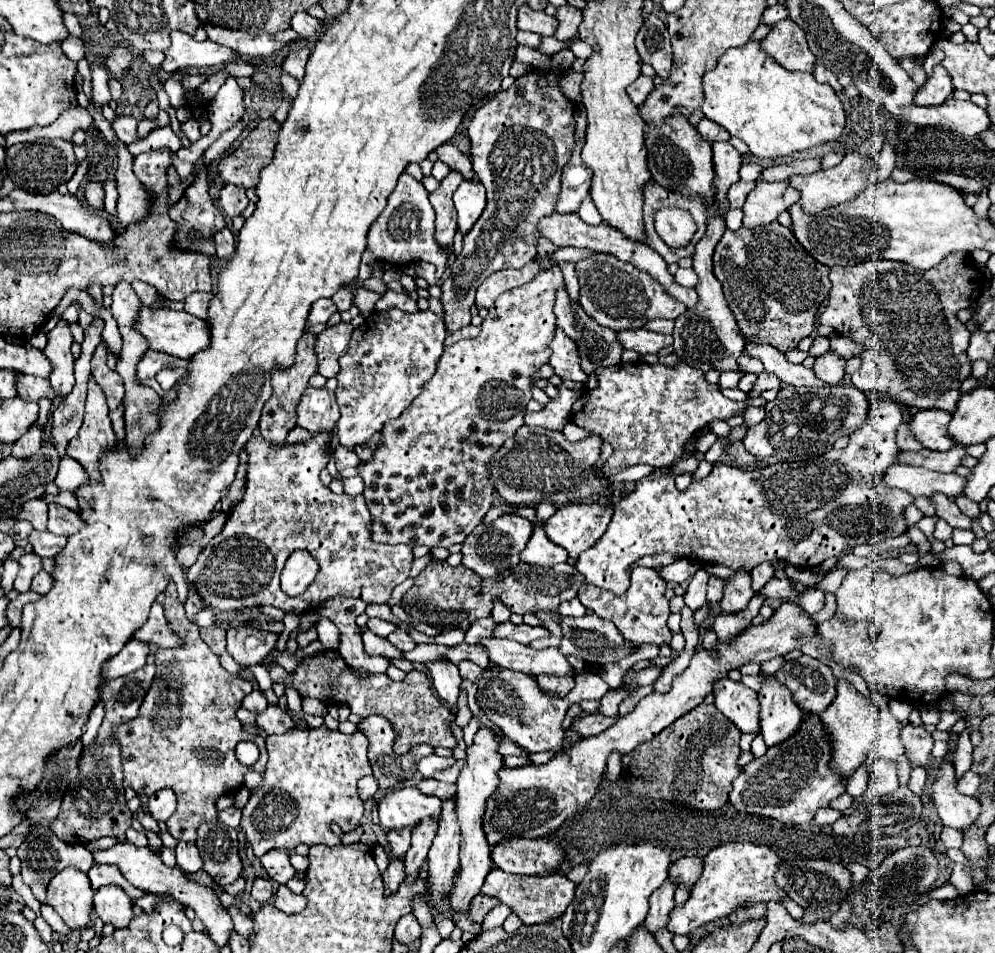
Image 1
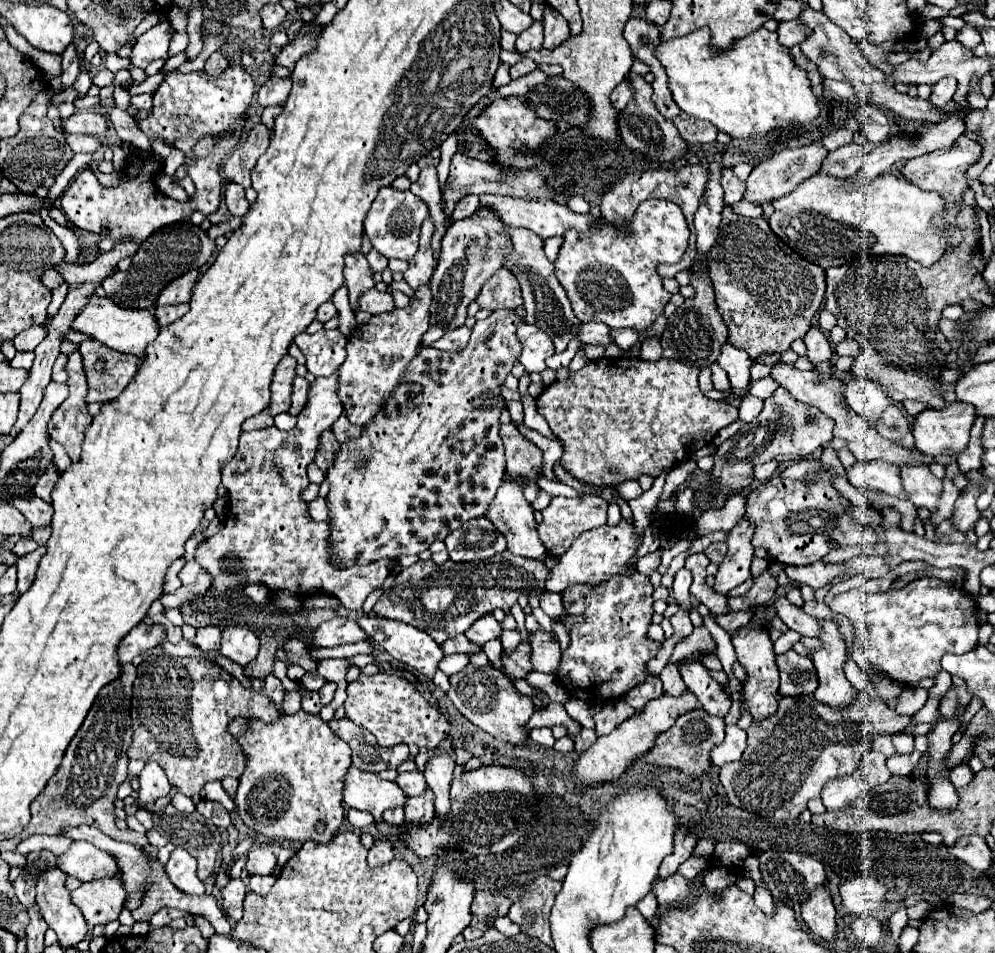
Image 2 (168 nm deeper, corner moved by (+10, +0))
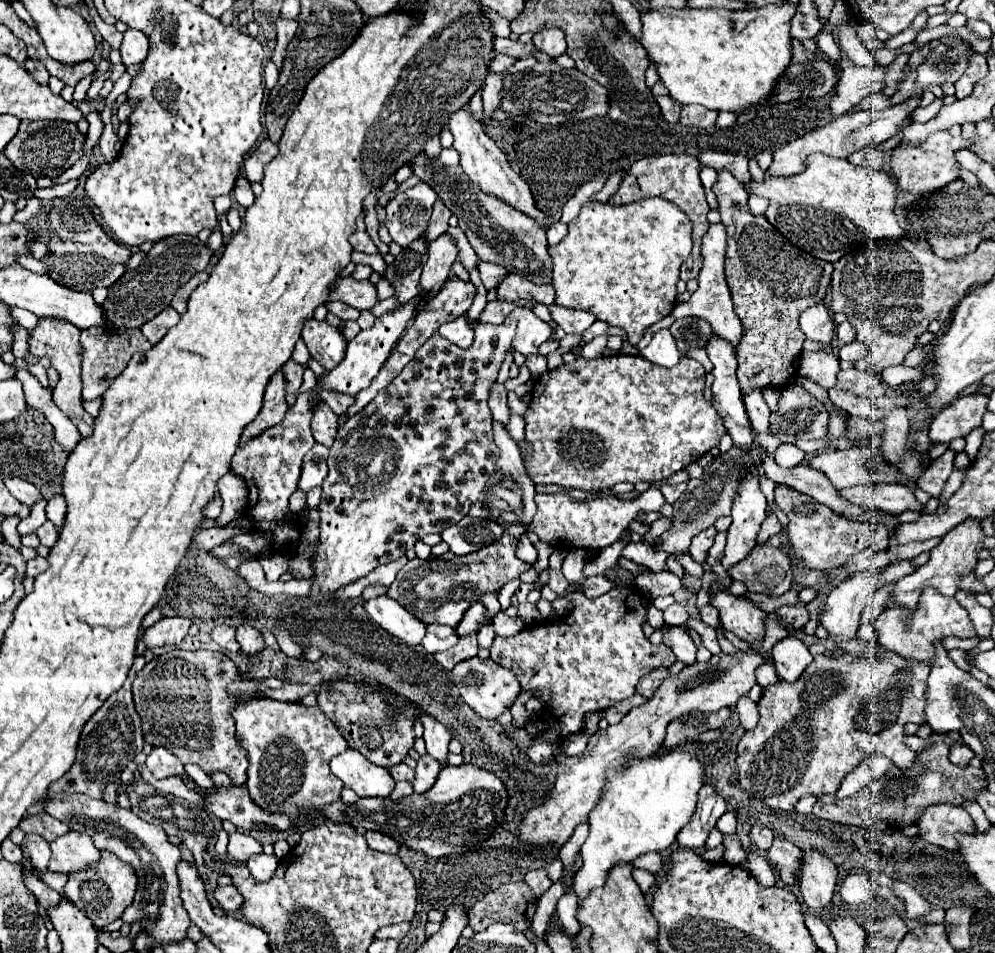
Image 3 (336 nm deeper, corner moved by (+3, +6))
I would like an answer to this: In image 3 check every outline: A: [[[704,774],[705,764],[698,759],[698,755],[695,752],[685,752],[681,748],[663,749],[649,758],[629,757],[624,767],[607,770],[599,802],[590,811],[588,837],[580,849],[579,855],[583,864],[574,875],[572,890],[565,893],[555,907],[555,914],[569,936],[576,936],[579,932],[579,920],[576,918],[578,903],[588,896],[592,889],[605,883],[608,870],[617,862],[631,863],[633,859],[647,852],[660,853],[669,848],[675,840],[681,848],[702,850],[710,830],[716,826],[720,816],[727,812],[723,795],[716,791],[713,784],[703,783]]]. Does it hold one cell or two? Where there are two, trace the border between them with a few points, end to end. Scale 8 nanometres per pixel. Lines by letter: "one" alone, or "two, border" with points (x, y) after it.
A: two, border (703, 783), (697, 794), (695, 808), (676, 834), (676, 839)

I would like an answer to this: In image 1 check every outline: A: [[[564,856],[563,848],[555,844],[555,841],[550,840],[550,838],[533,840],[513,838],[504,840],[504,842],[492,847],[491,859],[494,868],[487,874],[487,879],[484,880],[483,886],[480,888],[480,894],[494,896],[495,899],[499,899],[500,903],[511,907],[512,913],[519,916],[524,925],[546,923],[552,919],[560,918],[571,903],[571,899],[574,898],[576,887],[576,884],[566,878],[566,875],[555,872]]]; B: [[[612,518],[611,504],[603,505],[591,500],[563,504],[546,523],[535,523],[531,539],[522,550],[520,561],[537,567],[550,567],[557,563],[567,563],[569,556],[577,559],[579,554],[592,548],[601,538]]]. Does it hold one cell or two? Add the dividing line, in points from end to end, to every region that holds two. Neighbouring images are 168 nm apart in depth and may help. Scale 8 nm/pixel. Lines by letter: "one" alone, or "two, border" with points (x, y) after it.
A: two, border (494, 866), (496, 865), (504, 871), (515, 874), (536, 875), (554, 872)
B: two, border (543, 524), (543, 531), (546, 536), (561, 546), (569, 555)

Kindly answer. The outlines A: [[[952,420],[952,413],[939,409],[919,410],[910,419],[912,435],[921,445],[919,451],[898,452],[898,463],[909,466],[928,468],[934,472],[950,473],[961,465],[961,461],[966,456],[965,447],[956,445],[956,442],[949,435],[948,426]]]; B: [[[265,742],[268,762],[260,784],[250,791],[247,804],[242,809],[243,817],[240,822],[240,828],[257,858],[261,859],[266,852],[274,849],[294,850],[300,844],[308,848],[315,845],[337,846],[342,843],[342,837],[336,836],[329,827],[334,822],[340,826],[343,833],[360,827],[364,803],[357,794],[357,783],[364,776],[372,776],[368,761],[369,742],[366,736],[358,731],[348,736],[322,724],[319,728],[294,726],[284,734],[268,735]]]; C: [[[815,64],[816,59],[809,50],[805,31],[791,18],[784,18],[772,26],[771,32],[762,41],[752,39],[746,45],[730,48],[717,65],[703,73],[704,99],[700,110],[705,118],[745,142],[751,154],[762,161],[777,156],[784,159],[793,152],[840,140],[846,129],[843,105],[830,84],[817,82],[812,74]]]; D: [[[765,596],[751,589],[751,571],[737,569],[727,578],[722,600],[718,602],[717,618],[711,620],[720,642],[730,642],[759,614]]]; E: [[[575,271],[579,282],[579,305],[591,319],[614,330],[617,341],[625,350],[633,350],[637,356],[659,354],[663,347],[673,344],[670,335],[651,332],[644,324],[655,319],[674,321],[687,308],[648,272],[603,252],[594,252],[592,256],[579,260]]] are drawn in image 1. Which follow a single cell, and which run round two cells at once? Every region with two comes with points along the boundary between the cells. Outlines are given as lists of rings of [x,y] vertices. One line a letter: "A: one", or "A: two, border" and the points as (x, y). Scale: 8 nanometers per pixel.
A: two, border (955, 445), (945, 451), (922, 447)
B: one
C: two, border (762, 41), (761, 48), (781, 65), (792, 70), (809, 71), (811, 73)
D: two, border (755, 593), (750, 598), (746, 607), (741, 610), (730, 612), (719, 610)
E: two, border (643, 327), (629, 329), (615, 331)

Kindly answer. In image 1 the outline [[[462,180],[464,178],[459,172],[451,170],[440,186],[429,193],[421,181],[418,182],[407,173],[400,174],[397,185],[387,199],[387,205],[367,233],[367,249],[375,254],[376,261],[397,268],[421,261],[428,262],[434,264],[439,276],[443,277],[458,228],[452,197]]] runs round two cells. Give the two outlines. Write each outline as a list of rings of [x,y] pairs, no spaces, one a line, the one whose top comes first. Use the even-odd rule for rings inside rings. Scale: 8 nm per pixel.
[[[451,170],[448,176],[440,182],[440,186],[433,193],[429,193],[431,207],[436,214],[435,242],[447,250],[452,249],[455,231],[458,228],[457,213],[452,197],[462,180],[464,178],[459,172]]]
[[[407,173],[400,174],[397,185],[387,199],[387,205],[367,233],[367,249],[375,254],[376,261],[387,266],[398,268],[421,261],[434,264],[439,276],[443,277],[450,250],[443,249],[442,245],[435,242],[435,217],[429,191],[423,183]]]

